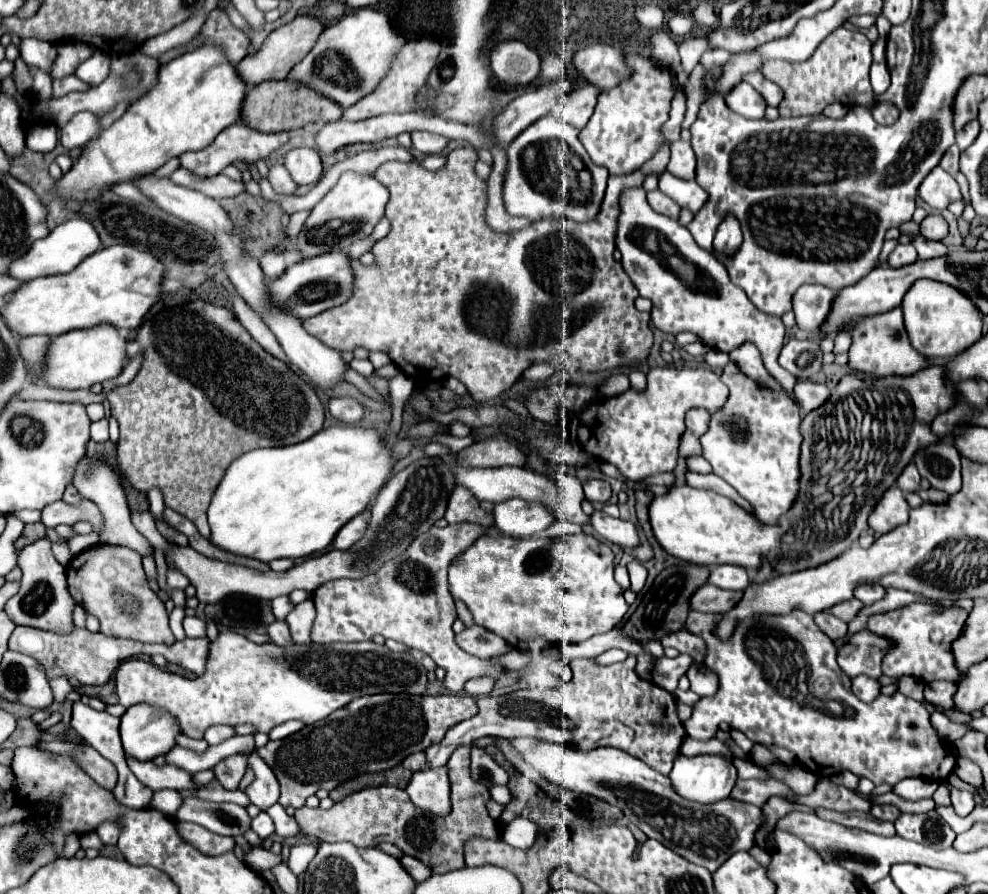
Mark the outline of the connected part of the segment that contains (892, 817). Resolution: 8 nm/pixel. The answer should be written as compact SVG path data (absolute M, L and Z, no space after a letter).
M884 804L874 805L869 814L879 820L895 822L900 816L901 811L896 806Z

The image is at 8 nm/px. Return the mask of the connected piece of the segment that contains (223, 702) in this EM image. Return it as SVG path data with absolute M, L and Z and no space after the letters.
M221 630L219 632L219 638L215 642L211 642L211 654L209 654L209 662L207 662L207 670L203 676L199 678L183 678L179 674L173 674L173 672L167 672L155 664L149 664L149 662L141 662L141 660L125 660L117 672L115 672L115 682L117 682L117 696L119 696L119 704L123 704L125 708L131 708L135 704L151 704L151 706L157 706L165 712L169 712L183 734L187 734L189 738L195 738L195 740L201 740L205 730L211 728L211 726L217 726L217 724L227 724L227 726L237 726L237 724L253 724L259 732L271 732L275 726L287 722L287 720L299 720L303 724L315 724L323 718L327 718L331 712L347 706L353 698L359 698L359 696L365 696L365 694L377 694L377 692L407 692L407 694L425 694L427 690L427 672L423 668L421 662L417 662L409 652L391 652L387 646L379 646L375 642L355 642L355 644L333 644L333 646L317 646L317 644L309 644L309 646L285 646L285 648L279 648L275 644L255 644L247 638L243 638L241 634L237 632L231 632L231 630Z

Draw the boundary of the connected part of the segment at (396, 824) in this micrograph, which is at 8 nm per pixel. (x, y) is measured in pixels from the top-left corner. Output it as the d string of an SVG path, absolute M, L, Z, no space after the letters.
M471 744L459 746L447 762L451 780L451 812L447 816L435 816L417 808L405 790L395 786L365 788L345 796L329 810L323 808L297 808L295 820L307 836L317 836L323 842L351 842L355 846L375 846L379 842L391 842L405 854L421 860L435 874L465 868L465 844L471 838L501 840L501 826L489 816L487 802L489 790L475 782L470 775Z

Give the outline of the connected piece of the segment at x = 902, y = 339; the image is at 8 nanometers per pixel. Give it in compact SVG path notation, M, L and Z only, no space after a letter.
M901 308L889 310L885 314L861 318L853 328L853 344L849 348L849 366L859 372L859 374L869 374L869 376L889 376L889 374L913 374L921 368L927 366L925 358L913 350L909 344L907 332L903 328L903 314Z

